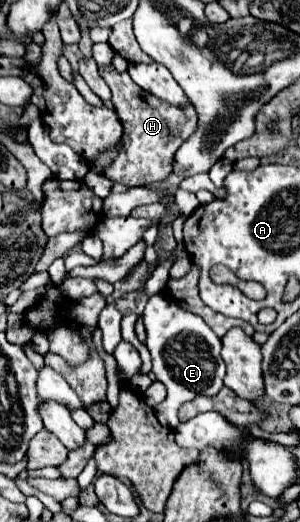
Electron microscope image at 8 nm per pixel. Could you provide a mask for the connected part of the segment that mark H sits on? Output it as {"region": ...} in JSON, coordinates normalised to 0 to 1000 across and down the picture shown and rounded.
{"region":[[[377,126],[330,130],[330,142],[377,176],[370,195],[390,207],[390,222],[417,245],[397,295],[343,333],[363,345],[403,349],[417,356],[477,356],[557,345],[557,337],[577,330],[577,299],[590,284],[650,249],[650,211],[637,203],[597,207],[537,188],[517,188],[510,180],[463,169],[423,138],[390,138]]]}

